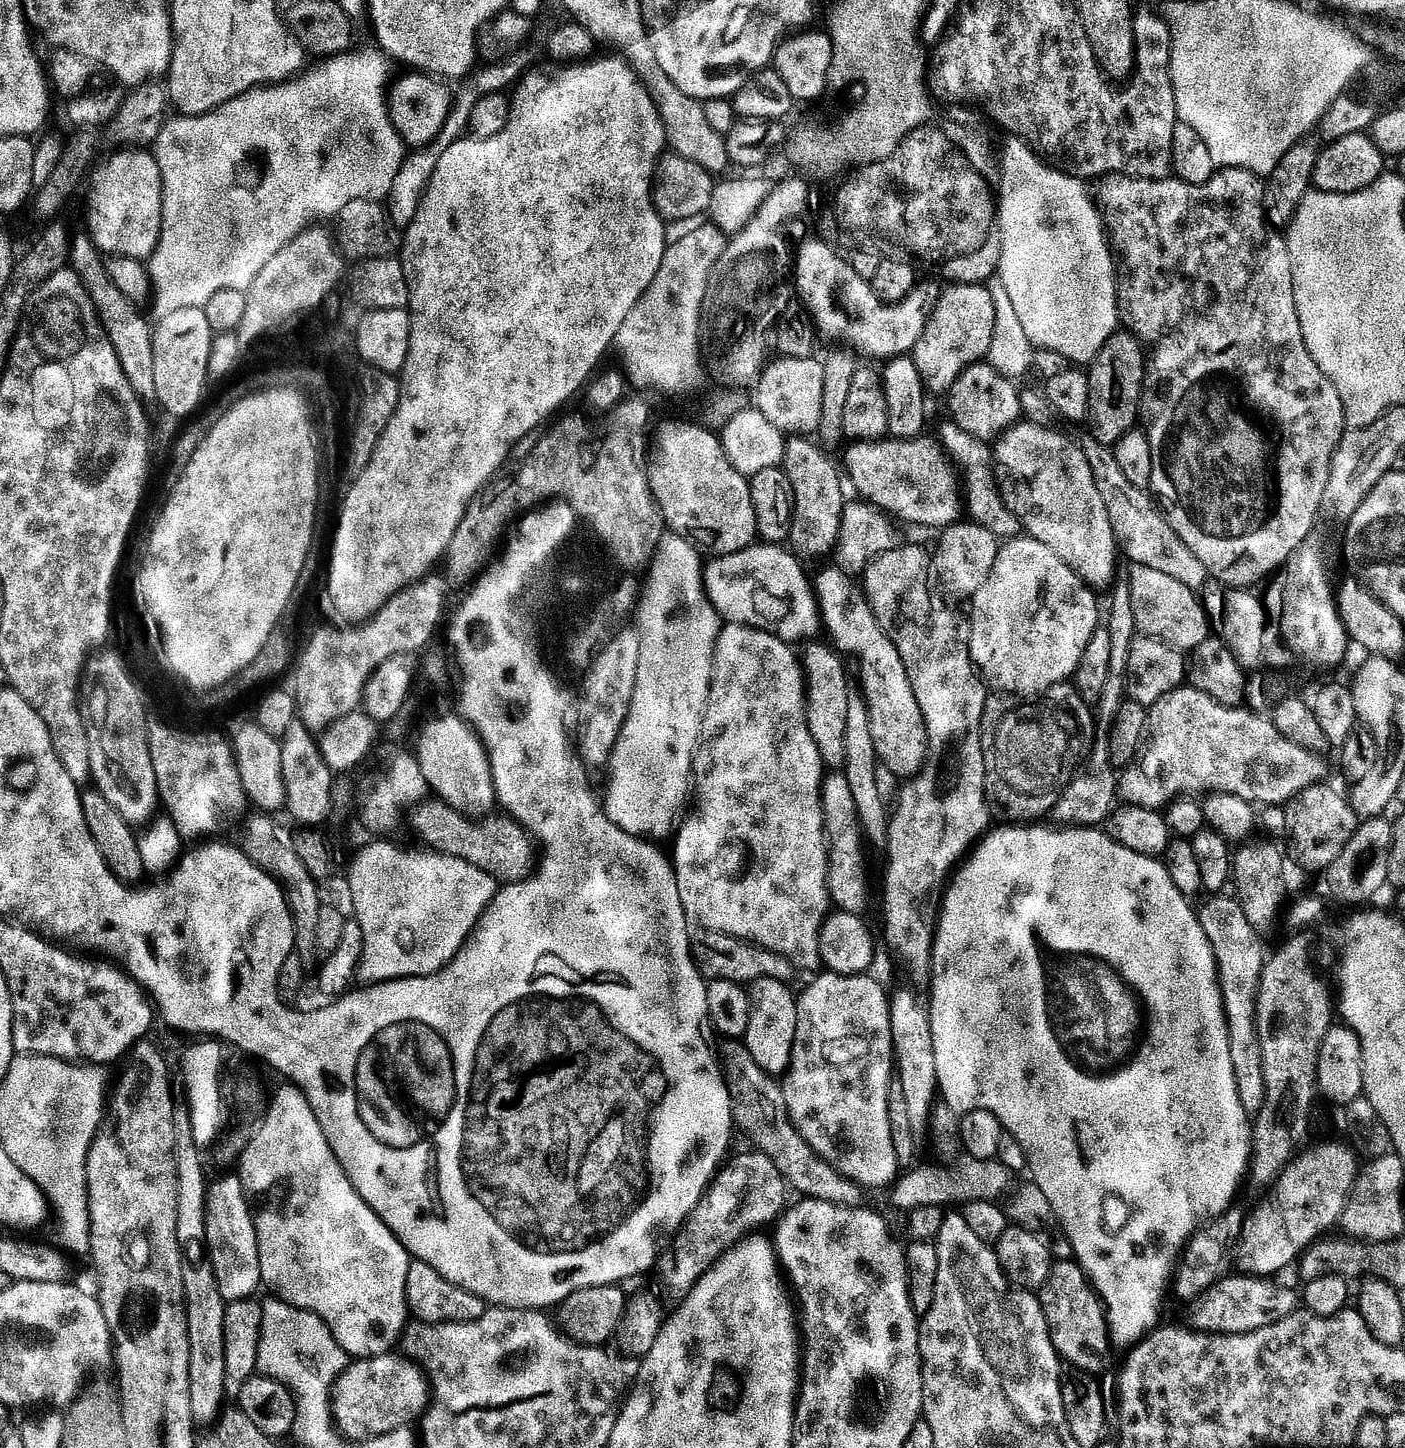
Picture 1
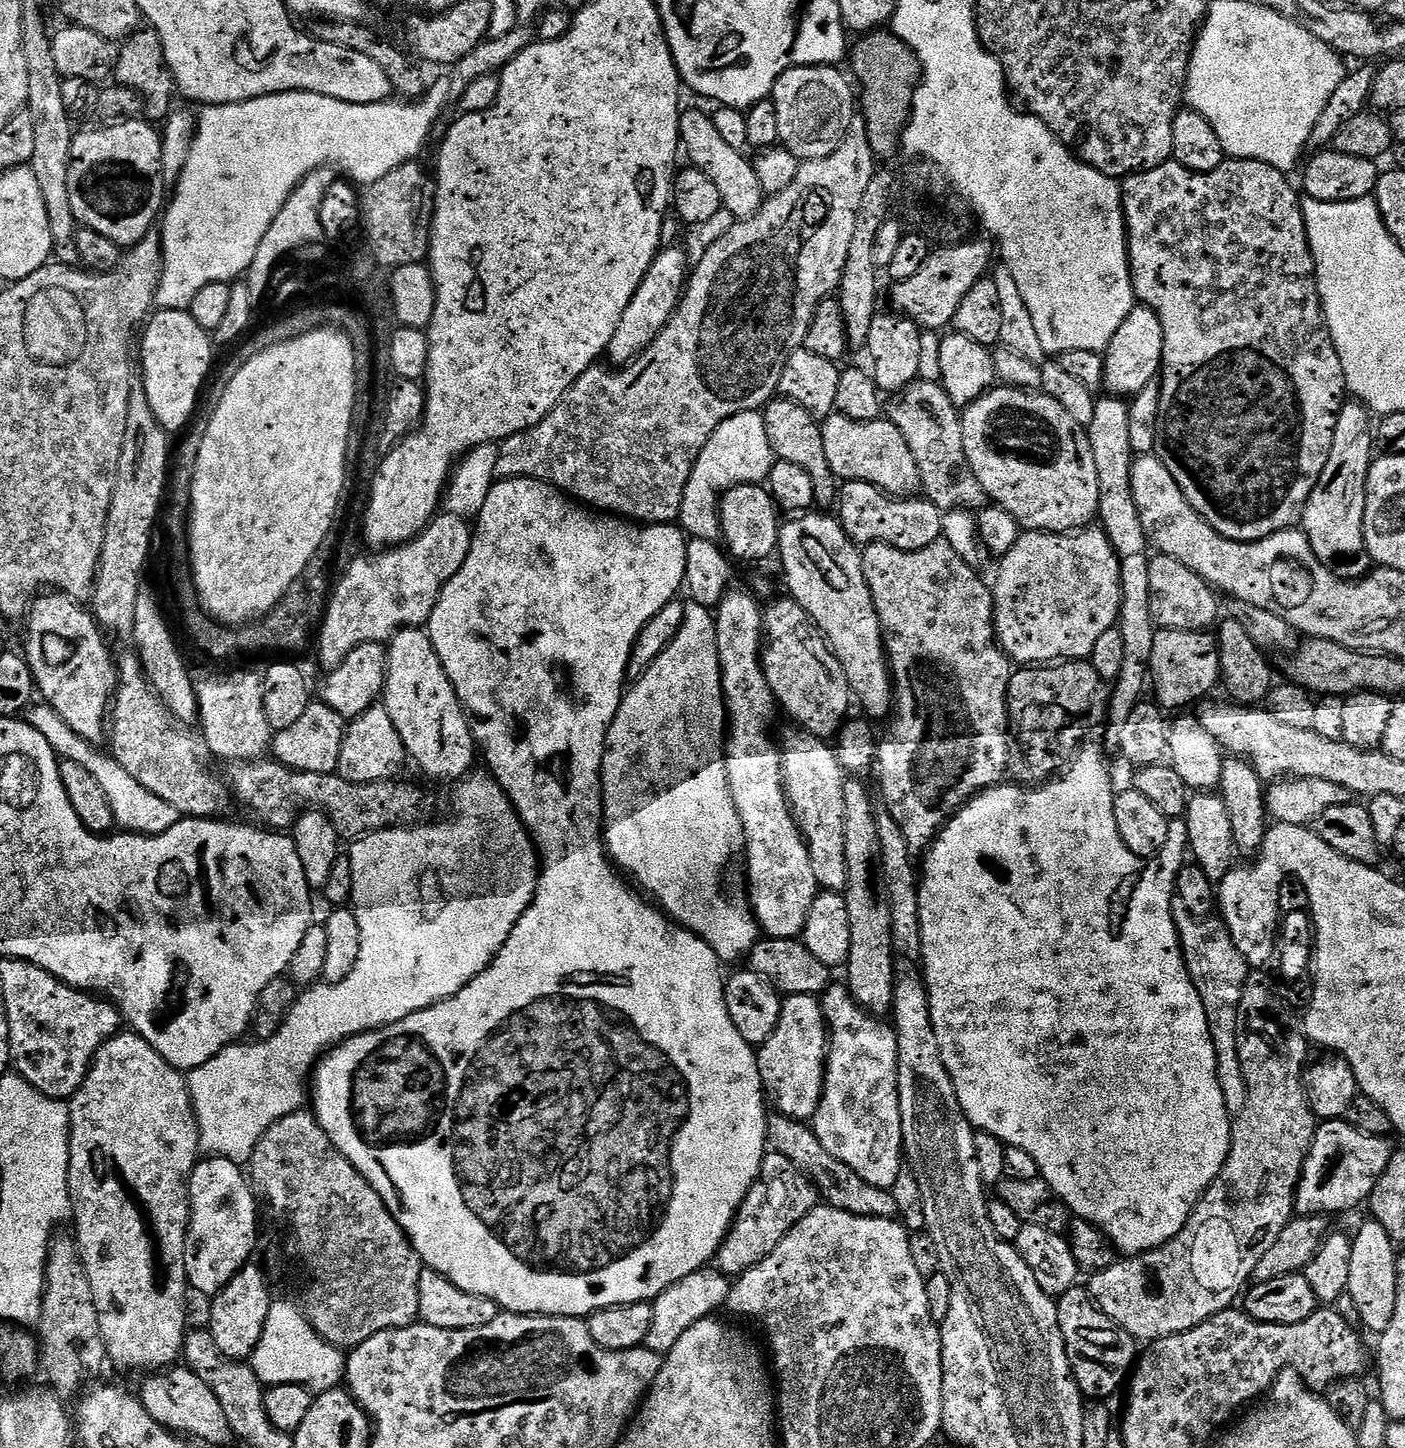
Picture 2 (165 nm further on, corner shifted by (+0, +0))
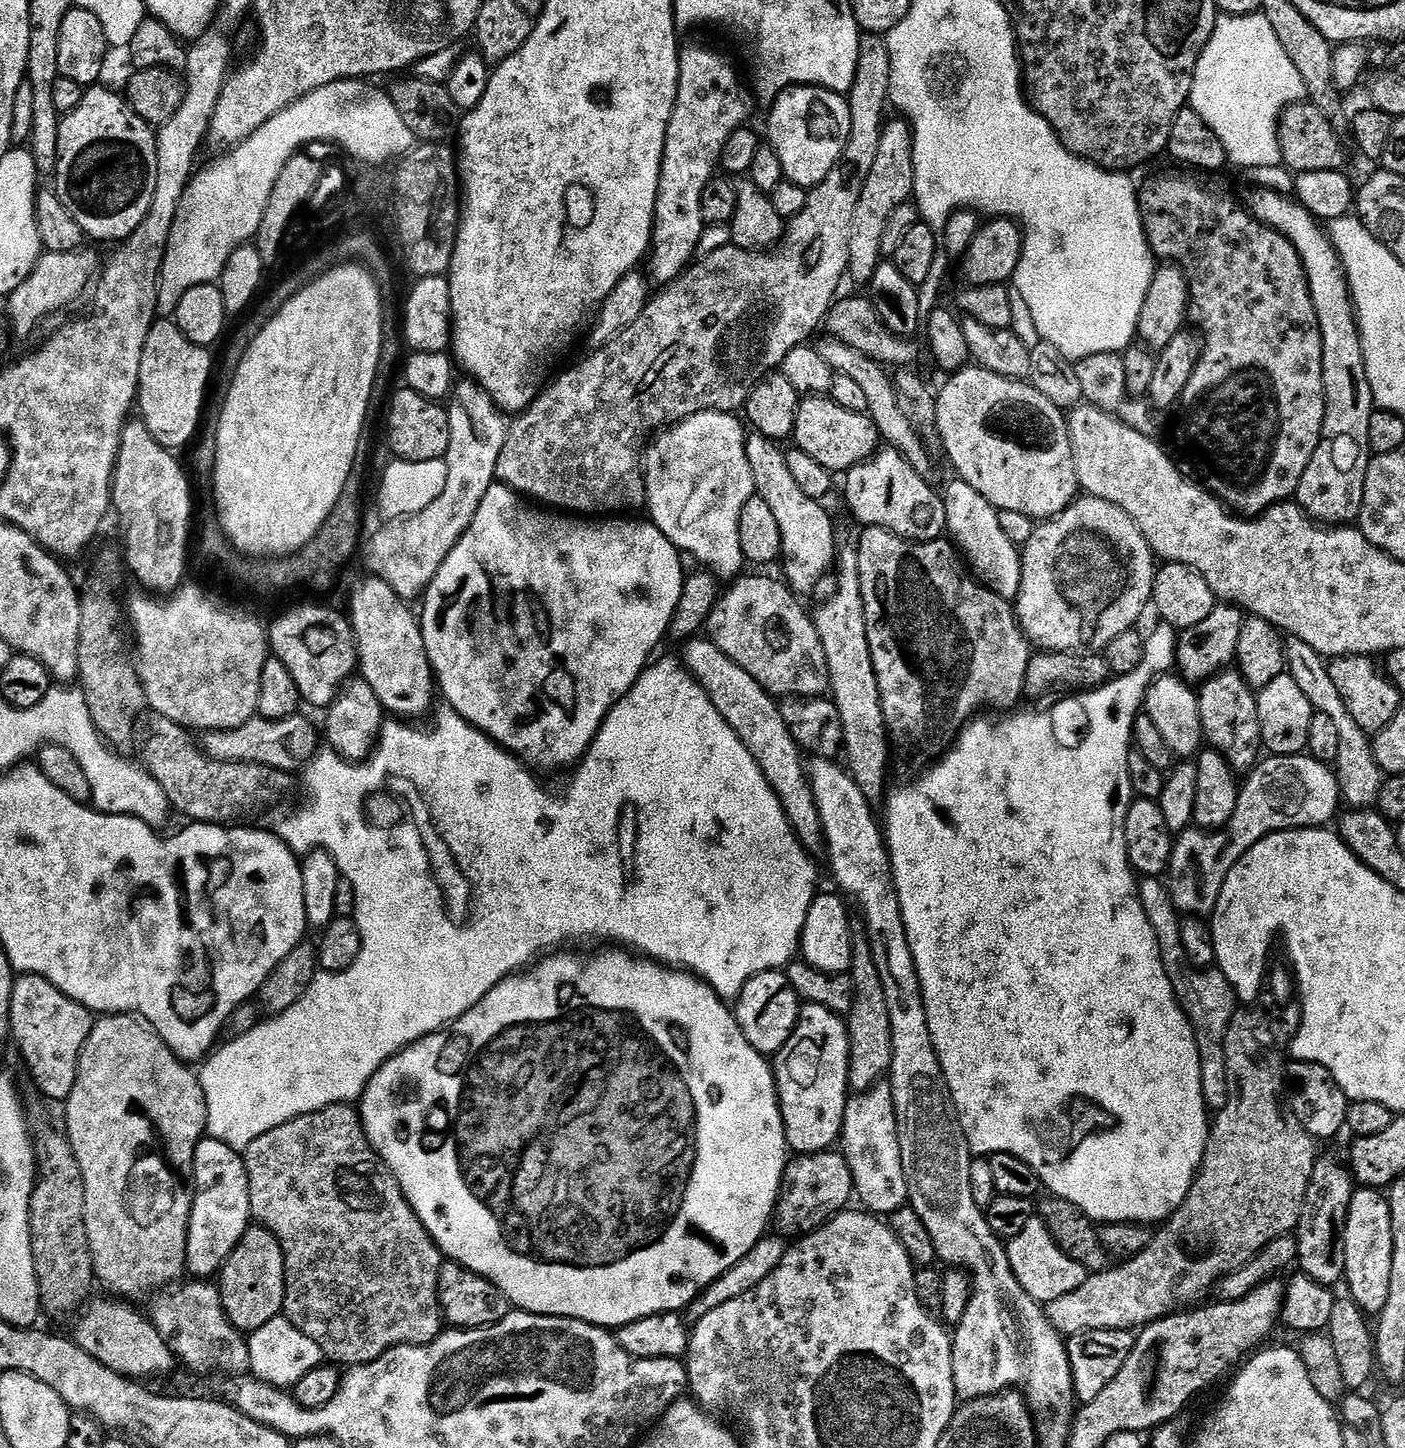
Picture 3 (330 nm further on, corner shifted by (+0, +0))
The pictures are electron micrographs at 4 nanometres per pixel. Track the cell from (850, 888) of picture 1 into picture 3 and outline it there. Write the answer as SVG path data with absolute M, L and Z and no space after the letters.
M692 638L683 648L683 663L697 682L708 691L708 697L712 699L722 718L726 718L728 725L740 735L740 741L750 749L752 757L760 763L760 769L776 791L800 843L809 853L816 854L816 851L821 851L825 847L825 836L821 829L816 796L809 784L806 760L800 757L802 748L783 721L779 703L773 699L767 688L763 688L741 664L731 660L711 638Z

